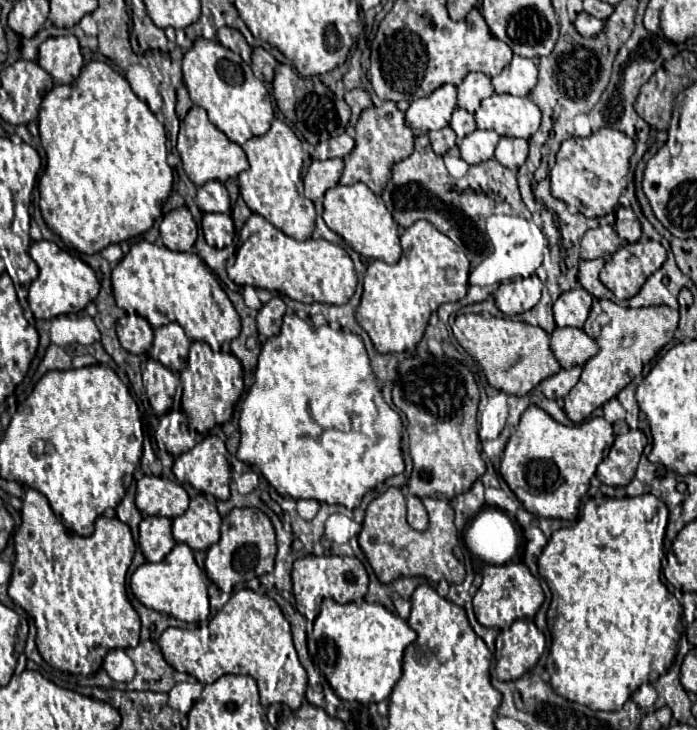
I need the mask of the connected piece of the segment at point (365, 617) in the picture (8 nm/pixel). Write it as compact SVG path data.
M324 599L314 621L314 631L308 637L308 651L340 699L378 703L390 697L392 687L402 675L404 649L414 639L416 633L410 625L378 603L360 599L340 605L332 599Z

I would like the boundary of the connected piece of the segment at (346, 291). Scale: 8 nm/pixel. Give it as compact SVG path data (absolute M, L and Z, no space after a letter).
M252 215L242 227L242 245L236 251L236 261L228 267L228 277L236 285L252 285L258 289L276 291L302 303L346 303L356 289L356 273L350 255L326 239L298 241L284 235L262 215Z

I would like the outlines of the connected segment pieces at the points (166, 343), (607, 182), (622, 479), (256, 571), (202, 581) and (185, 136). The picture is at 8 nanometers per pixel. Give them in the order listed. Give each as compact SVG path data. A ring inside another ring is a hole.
M172 323L154 329L154 340L148 356L154 361L160 361L172 373L180 373L186 367L188 349L190 349L190 339L186 337L184 329Z
M598 129L590 137L570 137L562 143L556 165L550 171L552 195L566 205L574 205L586 217L604 217L614 211L618 197L626 189L626 175L634 141L618 129Z
M628 431L626 435L618 435L608 457L598 465L596 477L604 485L624 487L632 481L636 473L636 465L646 447L646 435L642 431Z
M244 507L244 509L232 509L224 521L222 521L222 537L218 543L214 543L206 552L206 573L210 575L210 581L216 583L222 591L232 593L232 589L238 583L250 581L254 577L260 577L264 573L270 573L274 569L274 557L276 557L276 535L272 521L268 519L266 513L254 507Z
M176 543L174 549L164 557L164 561L140 565L130 579L130 589L140 603L148 605L148 609L168 613L170 617L176 617L186 623L204 621L210 614L205 573L196 565L192 549L184 543Z
M192 107L186 115L186 119L180 123L180 131L178 133L176 149L182 157L184 163L184 171L186 175L192 179L194 185L204 185L206 181L228 181L232 177L236 177L238 173L248 169L248 161L246 161L246 153L242 151L242 147L234 141L230 141L220 129L216 129L206 111L202 107Z

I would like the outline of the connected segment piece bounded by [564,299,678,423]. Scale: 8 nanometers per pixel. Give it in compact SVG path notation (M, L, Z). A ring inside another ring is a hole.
M596 299L584 325L584 331L598 343L600 351L596 353L596 357L590 357L586 361L580 381L564 397L566 415L574 423L580 423L594 409L616 397L638 373L642 373L644 365L650 363L660 353L660 349L674 337L676 327L678 311L668 305L630 309L608 299Z

